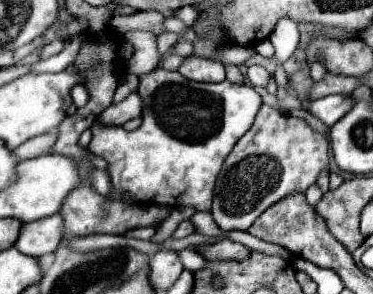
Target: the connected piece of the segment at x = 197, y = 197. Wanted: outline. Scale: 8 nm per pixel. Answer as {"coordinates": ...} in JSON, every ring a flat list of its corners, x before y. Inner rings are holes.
{"coordinates":[[155,69,143,75,137,91,143,97,143,123,139,129,125,131,123,127,99,123,91,127,93,139,89,143,89,149,109,163,109,175,115,185,115,193,131,193,139,203,179,203,191,205,197,211,209,211,215,173,219,173,219,169,223,167,223,161,233,145,253,125,253,119,261,107,259,93,251,85,237,85,231,81,187,81,177,71,165,69]]}

